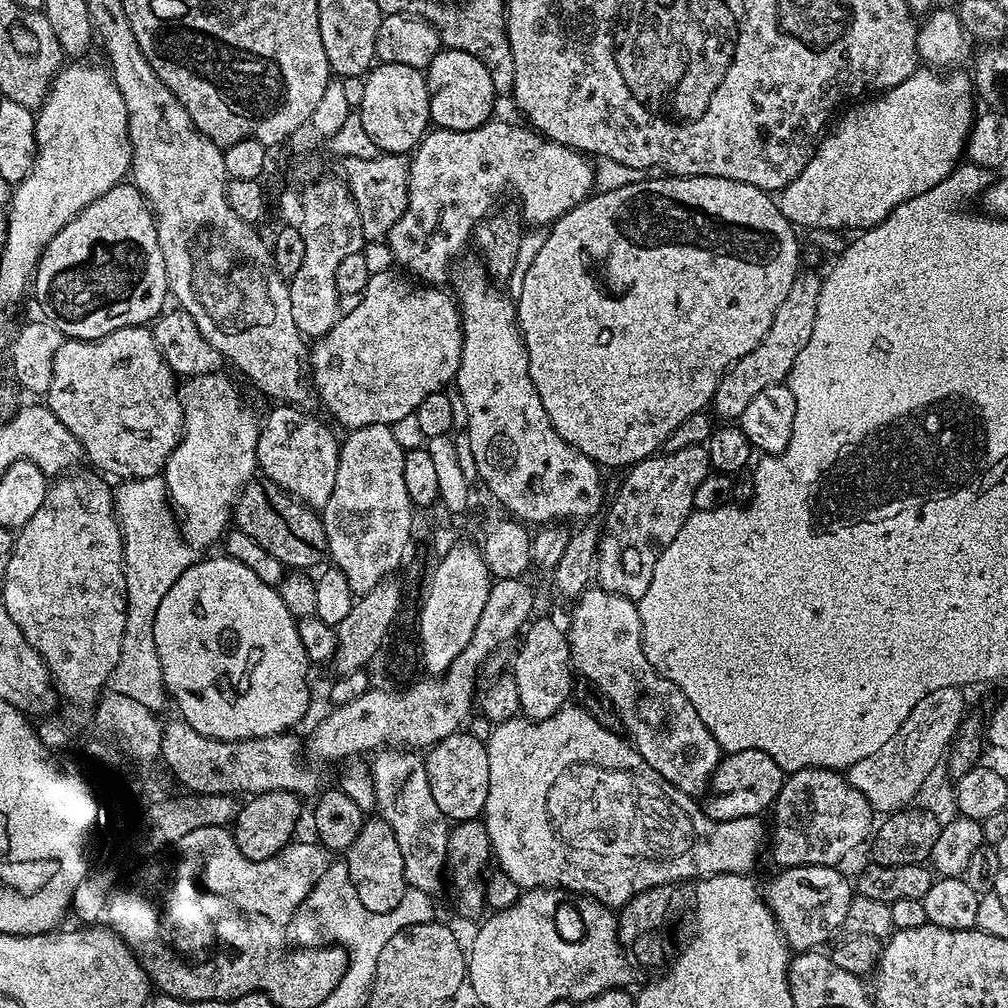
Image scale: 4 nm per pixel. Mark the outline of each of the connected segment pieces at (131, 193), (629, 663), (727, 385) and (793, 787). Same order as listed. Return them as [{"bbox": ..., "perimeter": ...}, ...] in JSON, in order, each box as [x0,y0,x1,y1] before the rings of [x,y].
[{"bbox":[34,182,169,340],"perimeter":[[[121,182],[111,188],[106,194],[99,196],[92,204],[88,204],[83,210],[73,218],[54,238],[44,247],[44,252],[40,255],[40,263],[36,265],[34,273],[34,292],[36,288],[36,300],[40,303],[43,319],[51,320],[59,332],[64,333],[65,337],[74,340],[97,340],[103,336],[109,336],[114,330],[119,328],[134,328],[147,325],[155,321],[158,316],[165,311],[164,299],[169,299],[168,275],[166,266],[162,258],[162,250],[158,242],[156,233],[156,220],[154,219],[153,209],[150,207],[144,193],[137,190],[135,184],[131,182]]]},{"bbox":[567,586,722,798],"perimeter":[[[589,586],[580,593],[575,601],[576,609],[572,612],[572,625],[567,625],[568,645],[572,651],[572,663],[575,671],[585,676],[585,681],[599,688],[616,707],[616,713],[622,718],[624,732],[633,748],[648,765],[677,792],[685,792],[687,796],[700,798],[707,793],[708,784],[712,781],[714,770],[722,759],[722,750],[710,734],[706,722],[698,718],[698,710],[682,694],[682,690],[674,682],[667,680],[646,658],[644,653],[644,635],[640,610],[635,600],[627,600],[613,592],[607,592],[599,586]]]},{"bbox":[710,270,822,421],"perimeter":[[[804,270],[794,278],[794,286],[790,286],[790,294],[786,294],[782,306],[778,306],[778,314],[774,314],[774,322],[770,322],[770,330],[766,330],[762,342],[754,346],[750,354],[734,361],[728,373],[718,382],[710,408],[717,417],[721,416],[721,421],[735,421],[742,410],[746,410],[748,403],[762,390],[766,390],[766,386],[783,384],[792,373],[794,358],[798,358],[802,346],[810,342],[810,334],[814,331],[814,314],[818,314],[818,294],[822,280],[812,272],[815,271]]]},{"bbox":[770,768,874,868],"perimeter":[[[803,768],[785,779],[774,805],[776,829],[770,832],[770,852],[780,868],[796,868],[798,865],[839,865],[860,843],[869,839],[874,828],[874,813],[866,798],[848,780],[843,771],[835,768]]]}]

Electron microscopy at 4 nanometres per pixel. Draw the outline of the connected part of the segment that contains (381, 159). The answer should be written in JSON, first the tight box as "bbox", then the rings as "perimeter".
{"bbox":[342,154,409,241],"perimeter":[[[381,154],[369,160],[347,158],[343,164],[342,179],[358,206],[365,241],[384,240],[394,222],[408,209],[409,161],[400,154]]]}

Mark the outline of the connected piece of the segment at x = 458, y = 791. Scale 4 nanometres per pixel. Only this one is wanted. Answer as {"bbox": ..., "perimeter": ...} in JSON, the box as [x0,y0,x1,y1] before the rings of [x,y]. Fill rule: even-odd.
{"bbox":[424,730,490,822],"perimeter":[[[459,730],[429,747],[426,754],[424,765],[430,778],[430,794],[434,794],[438,810],[452,822],[477,819],[486,806],[486,794],[490,794],[487,743],[474,738],[467,730]]]}

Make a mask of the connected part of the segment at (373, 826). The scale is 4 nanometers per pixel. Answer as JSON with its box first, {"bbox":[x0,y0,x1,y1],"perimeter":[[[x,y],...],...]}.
{"bbox":[344,816,408,915],"perimeter":[[[382,816],[365,819],[358,836],[344,852],[344,863],[359,901],[366,910],[384,915],[395,913],[405,896],[408,883],[405,878],[402,850],[398,847],[398,840],[394,837],[392,828]]]}

